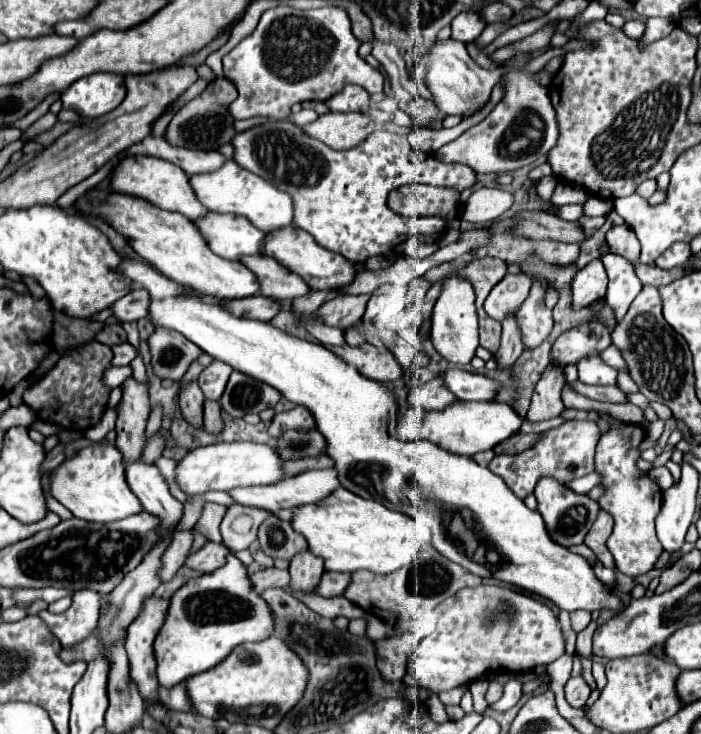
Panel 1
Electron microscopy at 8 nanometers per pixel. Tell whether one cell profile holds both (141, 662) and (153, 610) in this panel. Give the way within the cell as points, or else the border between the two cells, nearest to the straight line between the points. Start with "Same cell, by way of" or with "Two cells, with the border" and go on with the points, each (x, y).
Same cell, by way of (138, 641)

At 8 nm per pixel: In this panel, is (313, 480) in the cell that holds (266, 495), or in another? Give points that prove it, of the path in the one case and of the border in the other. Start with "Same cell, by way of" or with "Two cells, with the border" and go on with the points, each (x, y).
Same cell, by way of (289, 491)

